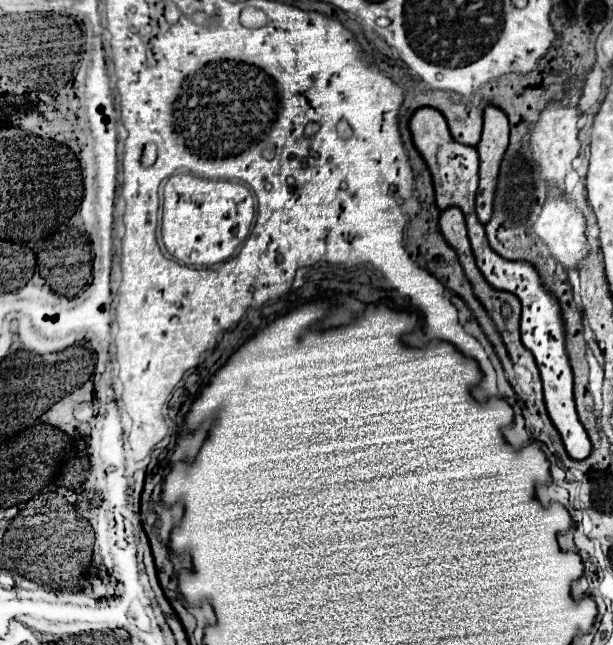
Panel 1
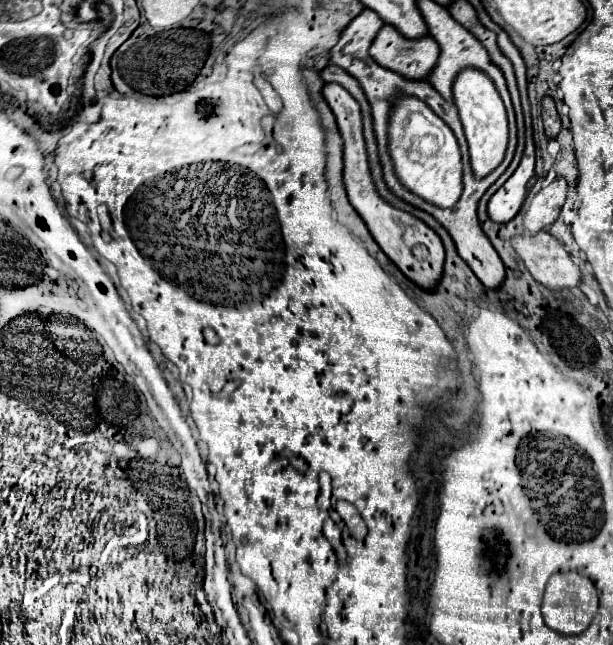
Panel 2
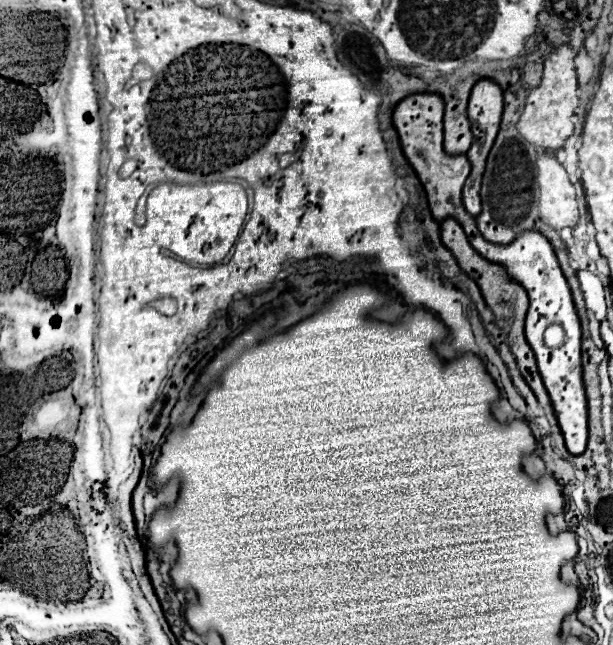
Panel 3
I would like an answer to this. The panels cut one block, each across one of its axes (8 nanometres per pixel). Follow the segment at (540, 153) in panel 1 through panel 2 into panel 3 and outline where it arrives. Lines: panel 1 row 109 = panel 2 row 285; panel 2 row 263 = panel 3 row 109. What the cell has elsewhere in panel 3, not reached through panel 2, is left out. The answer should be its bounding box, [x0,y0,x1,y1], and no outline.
[516,44,578,152]

